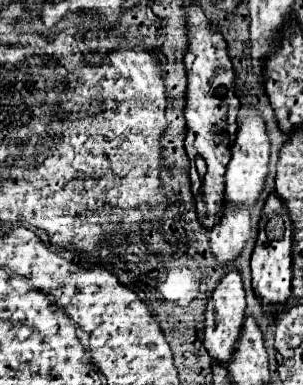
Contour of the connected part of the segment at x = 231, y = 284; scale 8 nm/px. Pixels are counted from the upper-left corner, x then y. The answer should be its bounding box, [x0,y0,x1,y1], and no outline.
[203,270,245,366]

